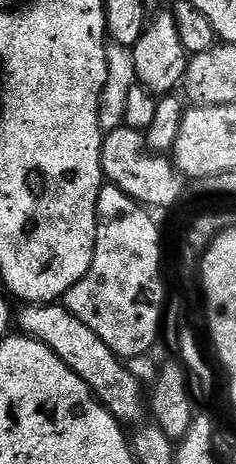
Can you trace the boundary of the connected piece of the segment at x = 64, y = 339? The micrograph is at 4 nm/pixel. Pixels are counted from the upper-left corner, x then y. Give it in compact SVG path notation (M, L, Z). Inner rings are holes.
M30 303L22 310L17 310L16 325L18 325L23 334L27 337L34 337L40 343L47 345L84 383L88 383L90 390L94 392L95 397L101 401L119 423L126 421L143 420L142 407L144 411L144 385L135 379L130 369L124 364L123 358L117 357L108 346L76 315L72 315L66 310L62 303Z

